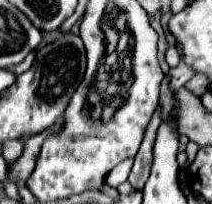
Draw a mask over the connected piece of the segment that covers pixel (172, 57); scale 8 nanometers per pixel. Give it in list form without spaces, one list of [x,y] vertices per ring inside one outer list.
[[[166,31],[166,37],[168,37],[168,43],[170,43],[166,52],[166,62],[170,68],[174,68],[180,62],[179,54],[175,46],[175,38],[169,33],[169,31]]]

